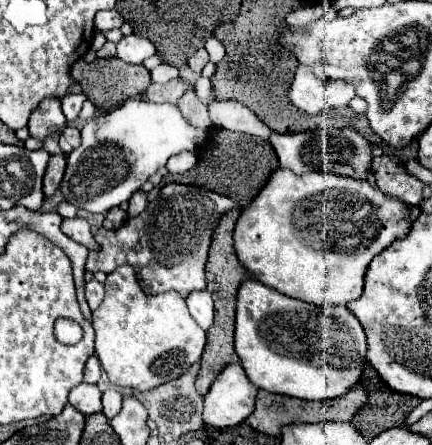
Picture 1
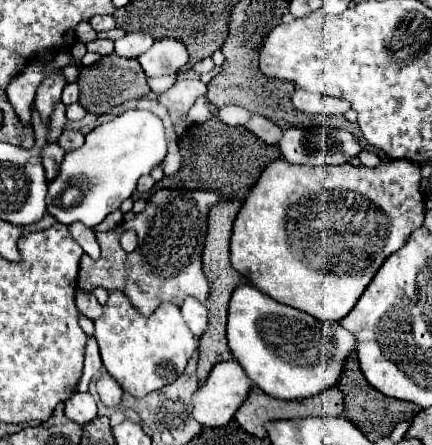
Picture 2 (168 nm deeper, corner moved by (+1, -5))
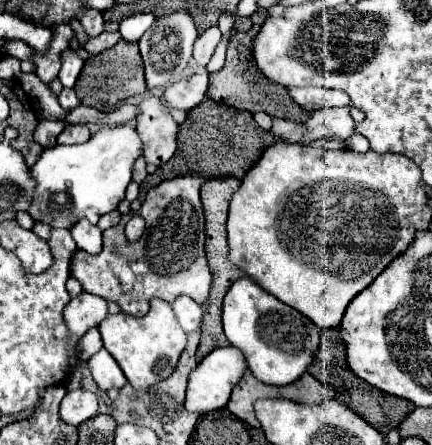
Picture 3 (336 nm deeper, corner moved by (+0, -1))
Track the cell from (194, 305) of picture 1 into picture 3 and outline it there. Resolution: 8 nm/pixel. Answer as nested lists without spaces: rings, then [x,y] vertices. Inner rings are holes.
[[[178,296],[174,302],[172,302],[172,310],[182,326],[184,332],[194,332],[200,328],[200,322],[202,322],[202,306],[192,302],[192,298],[188,296]]]

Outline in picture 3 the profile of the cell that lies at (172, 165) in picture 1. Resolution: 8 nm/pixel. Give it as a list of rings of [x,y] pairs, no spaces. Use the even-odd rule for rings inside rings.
[[[144,102],[142,104],[142,114],[138,116],[138,134],[142,138],[142,154],[146,158],[148,164],[164,164],[172,158],[172,154],[176,152],[176,132],[178,132],[178,124],[166,114],[162,112],[162,108],[156,102]]]

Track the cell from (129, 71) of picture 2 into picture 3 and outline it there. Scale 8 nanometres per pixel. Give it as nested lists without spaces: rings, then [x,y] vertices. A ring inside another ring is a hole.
[[[120,40],[110,50],[98,54],[98,56],[90,56],[84,62],[82,74],[78,76],[74,90],[82,104],[92,106],[100,112],[110,112],[118,102],[126,100],[130,96],[136,96],[136,94],[144,94],[146,82],[144,82],[144,66],[142,66],[142,58],[138,52],[138,44]]]

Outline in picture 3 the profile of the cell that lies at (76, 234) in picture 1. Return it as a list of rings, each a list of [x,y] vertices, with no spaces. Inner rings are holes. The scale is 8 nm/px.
[[[86,218],[78,220],[72,228],[70,234],[78,248],[86,250],[88,254],[98,254],[102,250],[102,230],[94,224],[90,224]]]

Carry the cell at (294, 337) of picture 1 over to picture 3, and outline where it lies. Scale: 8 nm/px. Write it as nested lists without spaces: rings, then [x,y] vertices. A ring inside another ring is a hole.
[[[248,276],[236,280],[224,296],[222,322],[228,342],[244,354],[252,374],[270,386],[286,386],[300,378],[322,342],[320,328],[312,320],[262,290]]]

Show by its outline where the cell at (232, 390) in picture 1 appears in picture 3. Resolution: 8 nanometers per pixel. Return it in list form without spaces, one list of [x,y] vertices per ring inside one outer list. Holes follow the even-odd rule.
[[[226,346],[226,348],[218,348],[212,350],[202,362],[198,362],[198,366],[192,370],[190,378],[188,378],[188,388],[186,388],[186,410],[188,412],[212,412],[218,408],[224,408],[228,404],[228,398],[232,394],[232,388],[238,384],[238,380],[242,378],[246,370],[246,360],[242,356],[242,352],[234,346]]]

